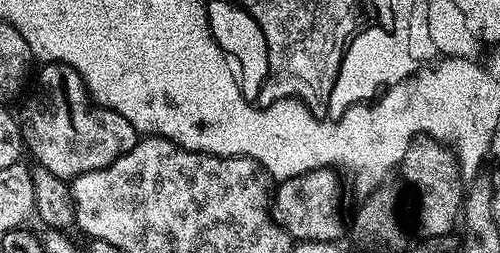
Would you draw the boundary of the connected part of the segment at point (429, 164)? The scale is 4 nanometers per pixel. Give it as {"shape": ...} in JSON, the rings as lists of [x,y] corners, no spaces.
{"shape":[[[418,135],[417,138],[409,142],[407,153],[401,158],[399,171],[405,174],[404,182],[411,183],[417,190],[417,219],[421,222],[422,236],[447,235],[456,228],[461,214],[461,204],[465,202],[466,184],[461,184],[463,172],[461,164],[457,162],[456,154],[444,142],[433,138],[430,135]]]}

